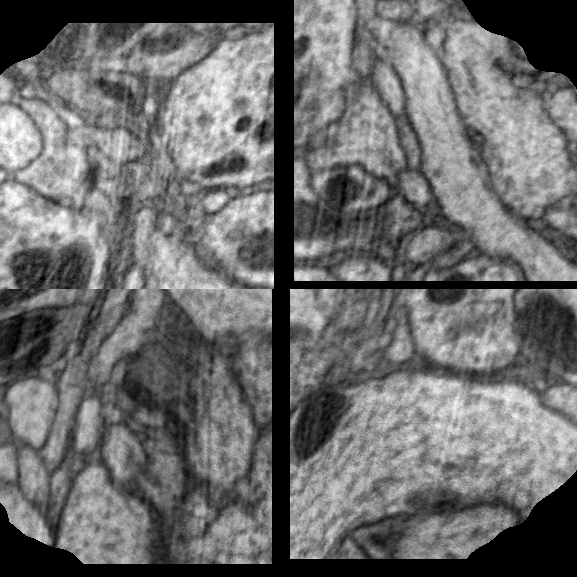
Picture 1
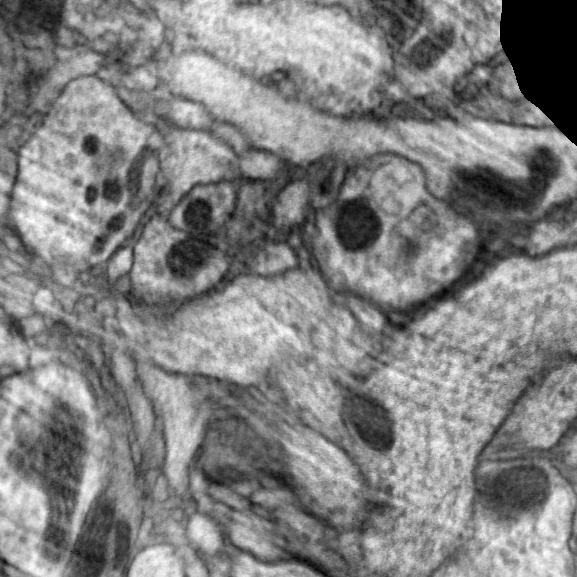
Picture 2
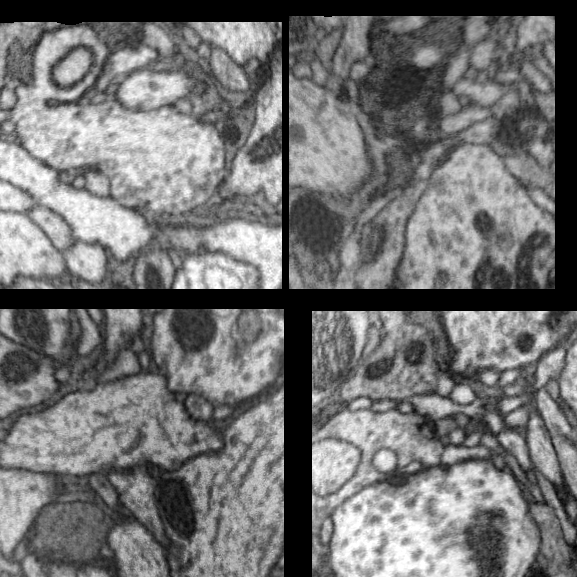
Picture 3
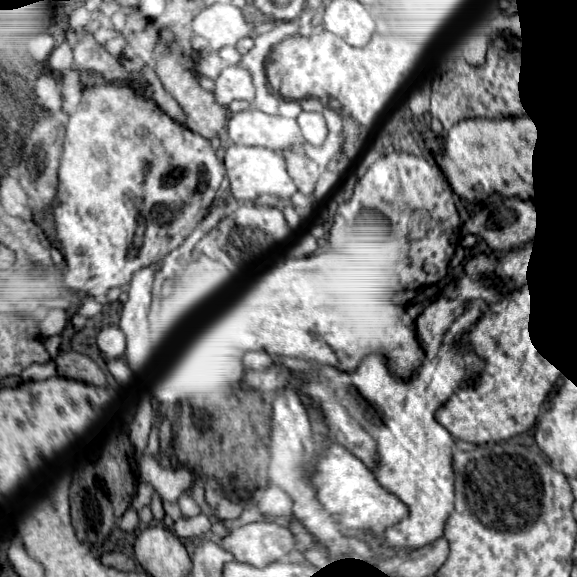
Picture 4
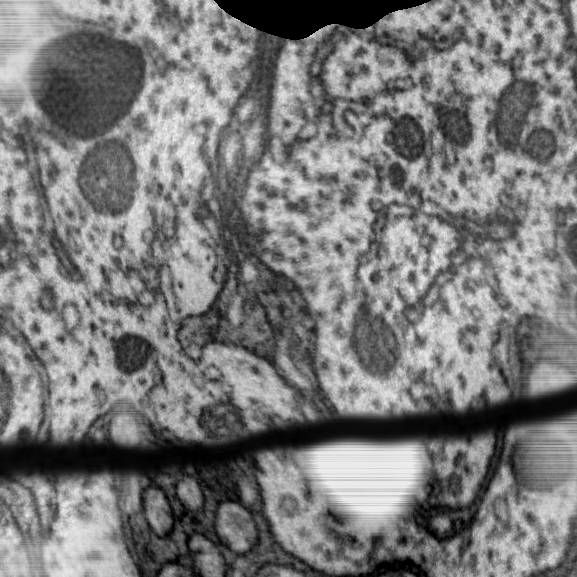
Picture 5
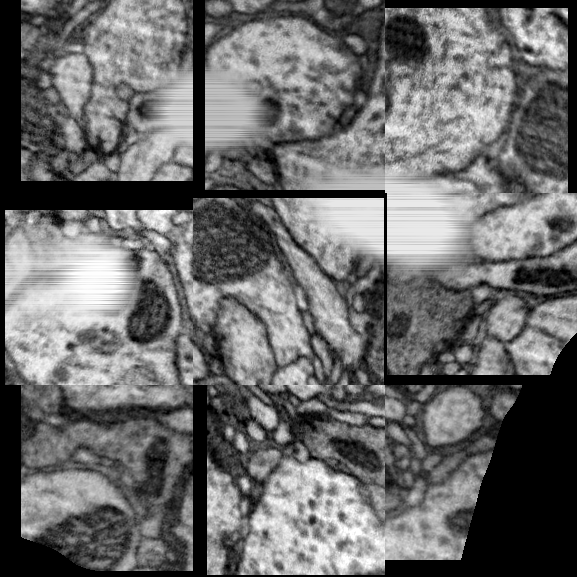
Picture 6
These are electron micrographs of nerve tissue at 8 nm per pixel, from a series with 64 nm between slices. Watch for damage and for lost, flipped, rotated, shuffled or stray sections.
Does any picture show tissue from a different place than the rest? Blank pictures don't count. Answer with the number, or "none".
5

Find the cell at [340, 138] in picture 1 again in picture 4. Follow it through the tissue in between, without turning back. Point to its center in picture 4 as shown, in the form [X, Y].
[251, 170]

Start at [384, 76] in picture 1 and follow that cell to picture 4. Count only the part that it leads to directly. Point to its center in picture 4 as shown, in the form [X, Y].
[252, 127]

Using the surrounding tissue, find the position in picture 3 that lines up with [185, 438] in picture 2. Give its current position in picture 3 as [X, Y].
[14, 520]

